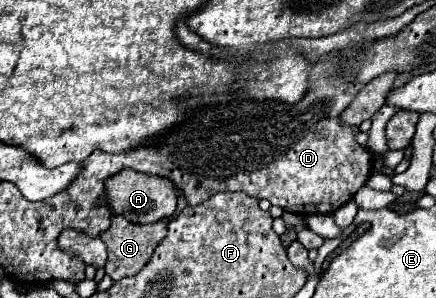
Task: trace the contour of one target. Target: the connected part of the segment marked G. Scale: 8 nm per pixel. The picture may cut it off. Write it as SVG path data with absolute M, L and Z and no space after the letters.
M114 216L112 218L112 226L108 228L108 232L104 232L100 238L102 242L108 246L108 264L106 264L106 274L116 282L116 280L122 280L126 276L134 276L138 274L146 264L148 260L152 258L152 252L154 248L158 246L158 242L166 236L168 228L166 228L166 222L160 220L160 222L152 222L152 224L144 224L144 226L138 226L138 224L132 224L128 222L124 216Z

